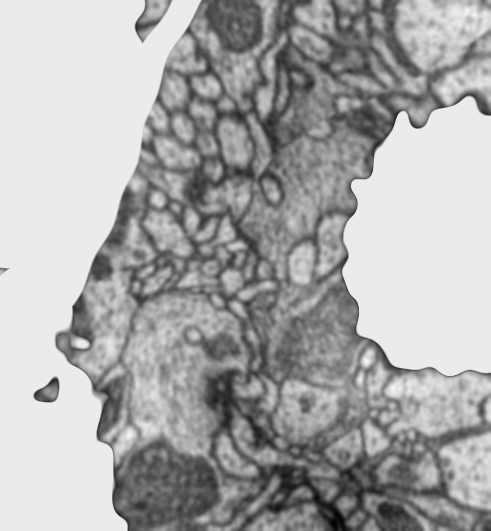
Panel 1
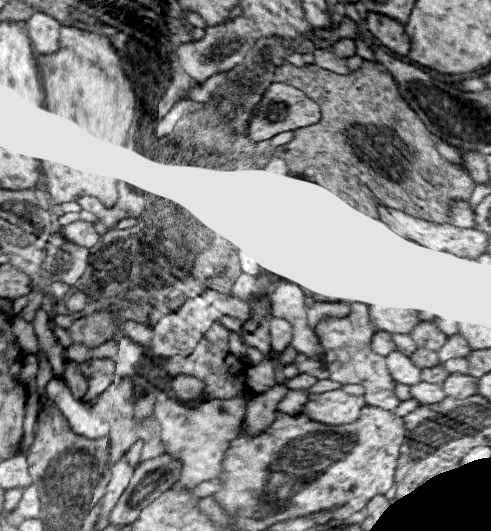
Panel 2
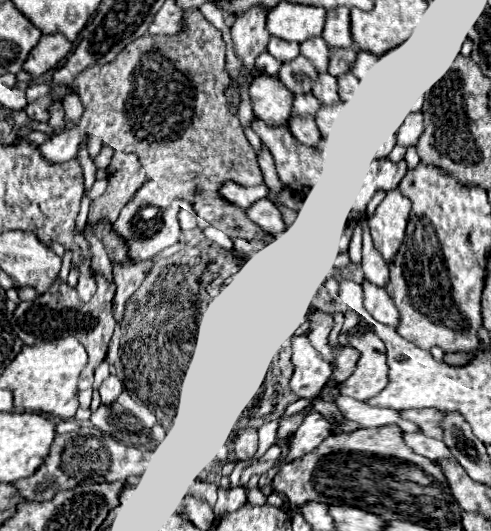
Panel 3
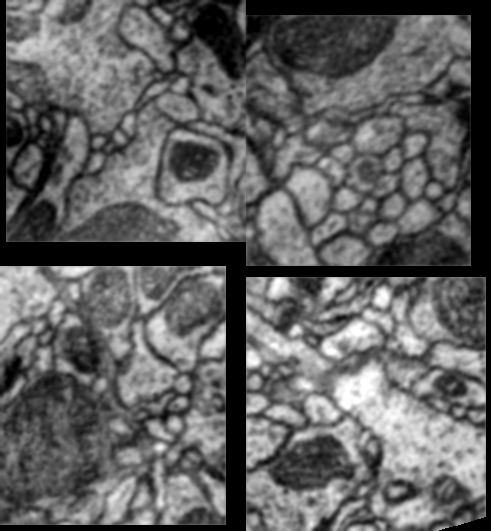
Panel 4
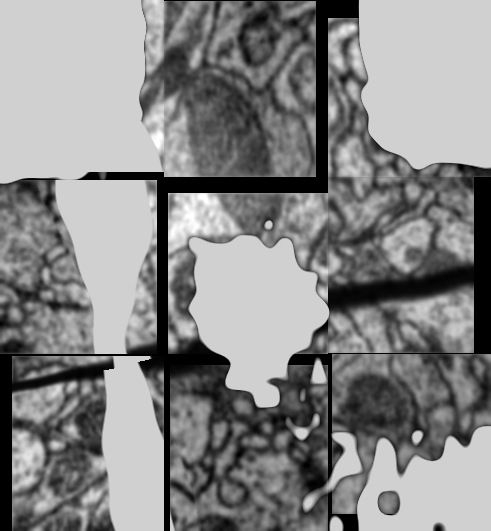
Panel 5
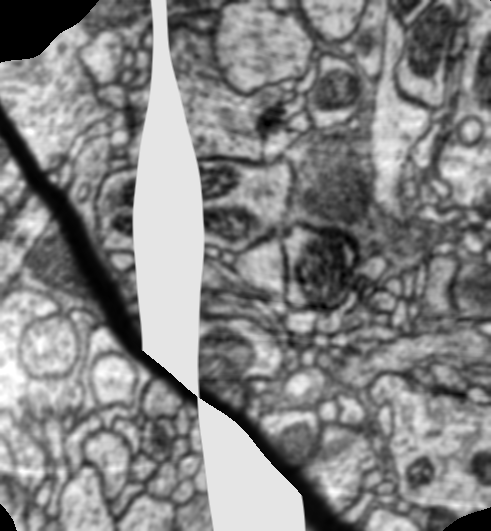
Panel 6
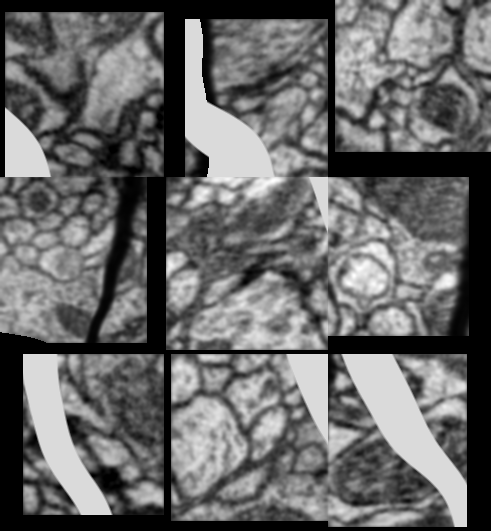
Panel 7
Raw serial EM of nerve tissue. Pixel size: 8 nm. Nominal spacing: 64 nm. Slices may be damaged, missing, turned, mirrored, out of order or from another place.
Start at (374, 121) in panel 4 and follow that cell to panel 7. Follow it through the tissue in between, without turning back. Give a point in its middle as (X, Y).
(392, 326)

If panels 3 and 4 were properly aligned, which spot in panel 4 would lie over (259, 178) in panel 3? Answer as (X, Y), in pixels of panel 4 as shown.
(442, 81)

